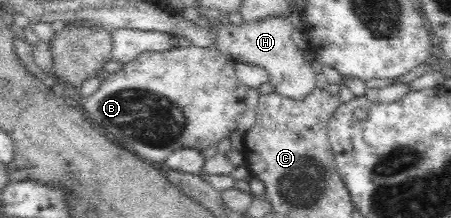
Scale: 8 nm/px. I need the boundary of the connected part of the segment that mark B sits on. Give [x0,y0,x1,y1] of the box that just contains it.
[79,44,247,162]

